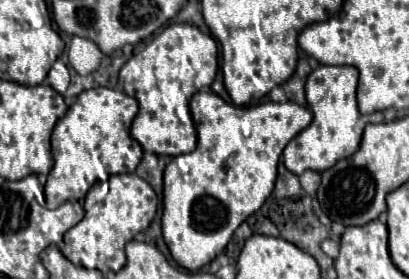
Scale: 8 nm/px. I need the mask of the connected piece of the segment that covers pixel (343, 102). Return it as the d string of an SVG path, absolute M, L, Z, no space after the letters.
M320 65L306 79L306 101L314 115L312 123L296 135L284 149L282 159L284 167L296 175L304 171L326 171L336 161L350 157L362 139L362 131L366 123L382 123L382 113L362 115L356 105L356 85L358 85L358 69L356 67L328 67Z

